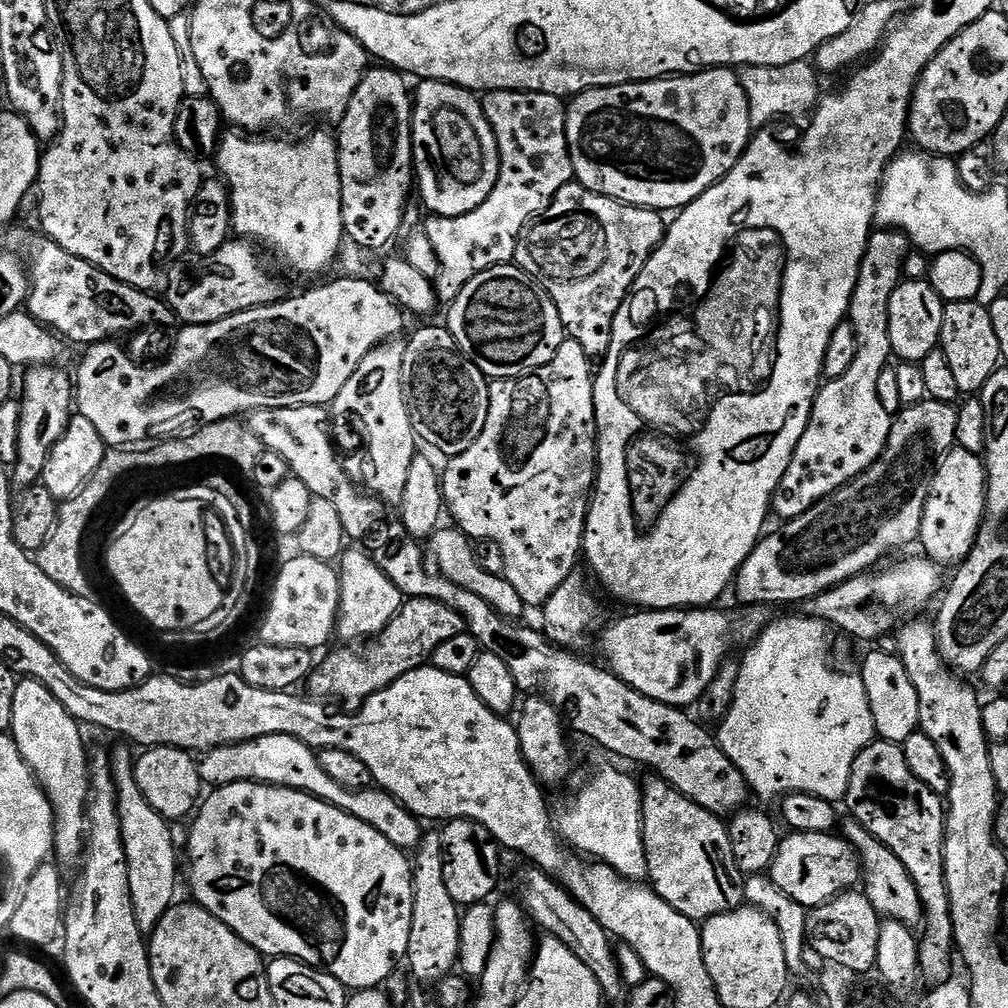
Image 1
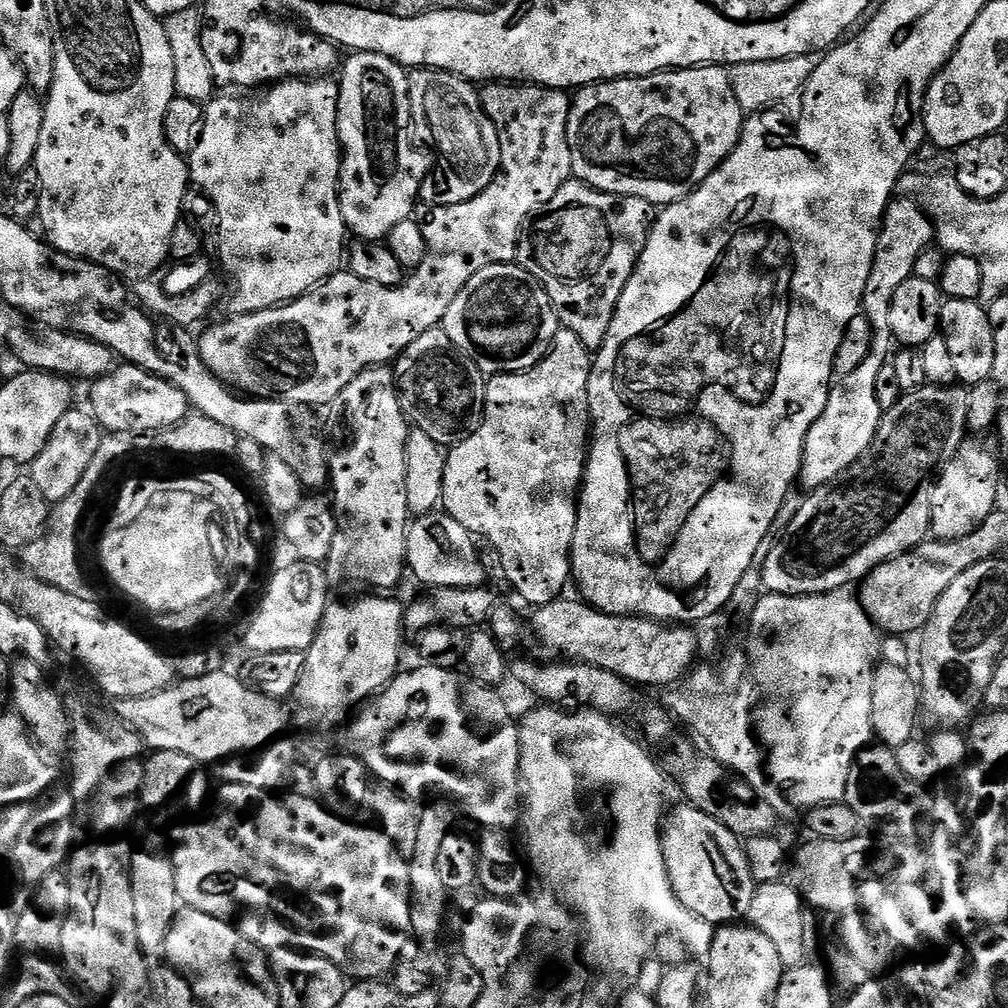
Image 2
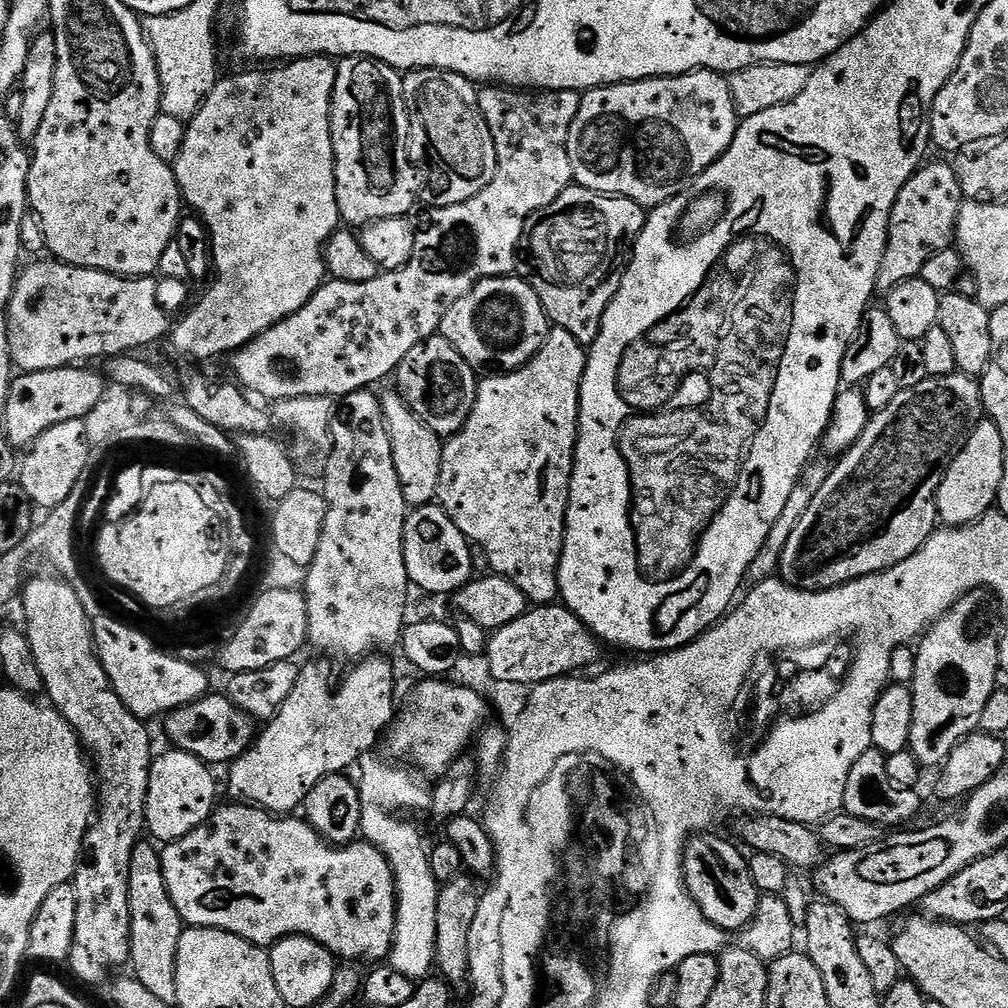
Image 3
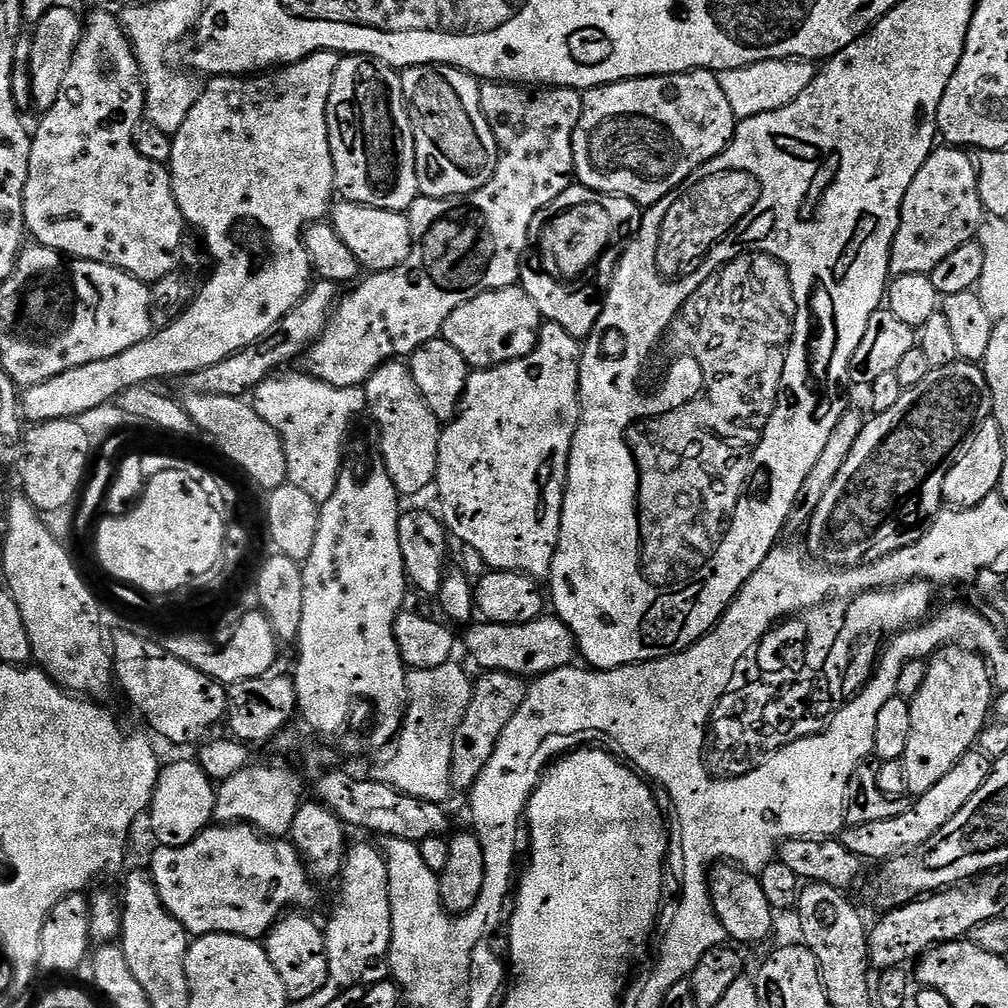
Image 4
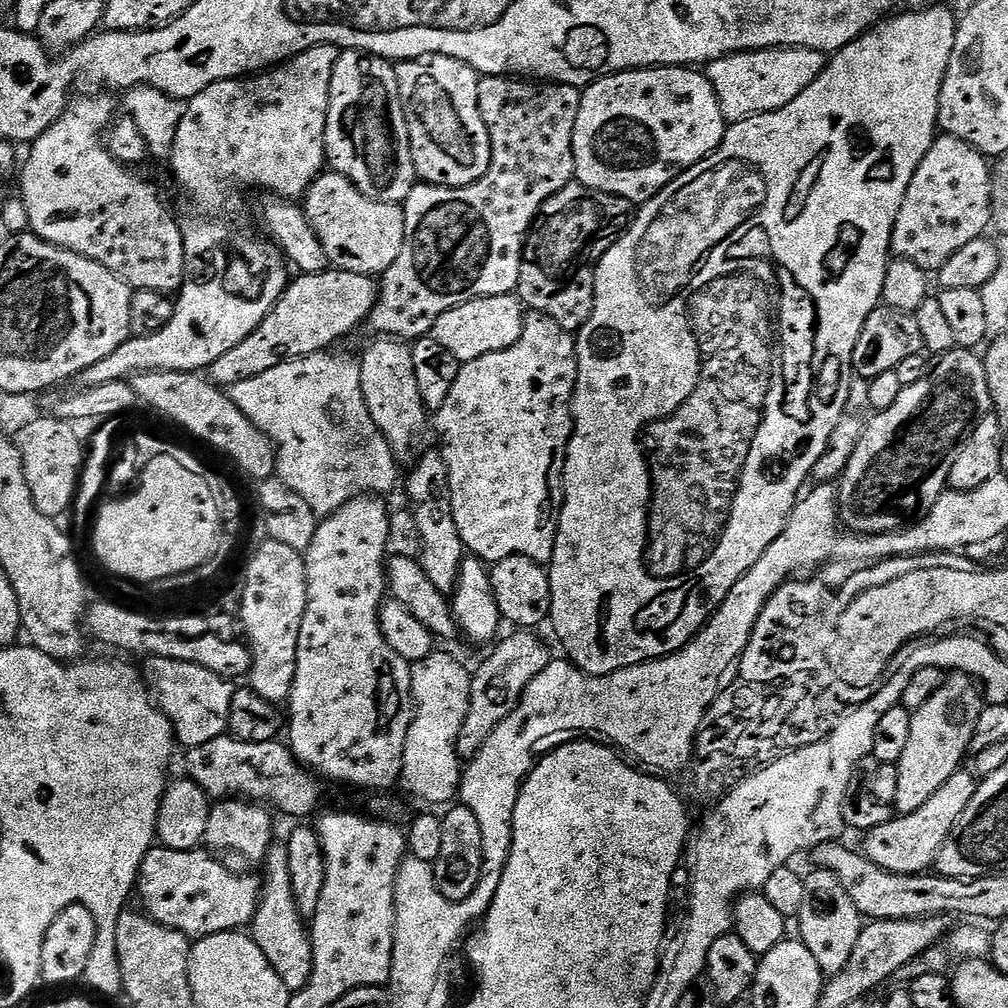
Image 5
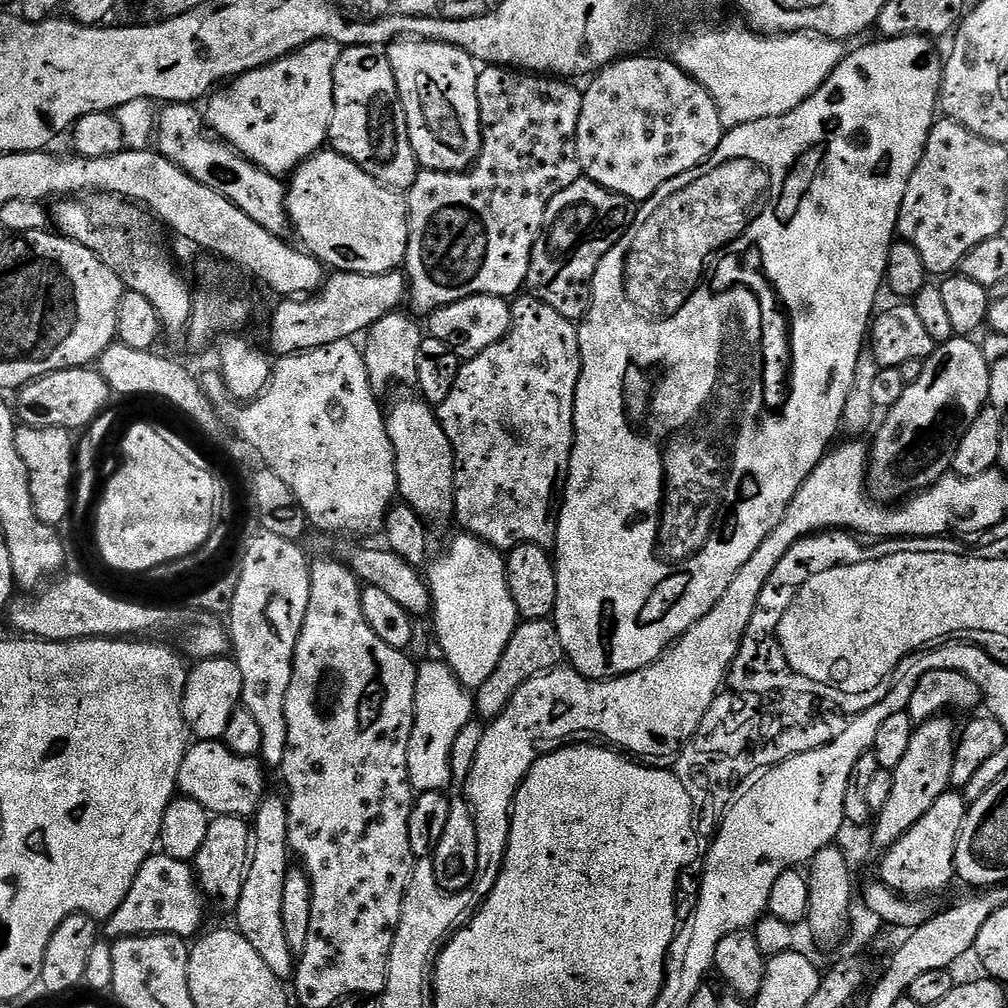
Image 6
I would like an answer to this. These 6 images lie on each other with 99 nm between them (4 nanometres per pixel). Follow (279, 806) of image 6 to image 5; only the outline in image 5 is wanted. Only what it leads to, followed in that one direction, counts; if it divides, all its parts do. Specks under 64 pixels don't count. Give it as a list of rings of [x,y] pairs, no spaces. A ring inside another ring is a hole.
[[[273,842],[268,848],[268,855],[265,856],[262,865],[260,905],[257,906],[252,919],[250,935],[253,942],[262,950],[262,954],[266,954],[266,962],[274,966],[274,974],[282,978],[282,986],[286,986],[289,993],[302,991],[306,982],[310,982],[314,954],[309,925],[304,917],[298,914],[298,908],[294,906],[294,892],[290,890],[290,858],[287,843]]]

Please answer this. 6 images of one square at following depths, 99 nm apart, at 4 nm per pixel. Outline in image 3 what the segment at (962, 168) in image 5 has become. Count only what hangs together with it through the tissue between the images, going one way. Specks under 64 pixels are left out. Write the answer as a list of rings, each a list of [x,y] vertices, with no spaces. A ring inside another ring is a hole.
[[[928,162],[916,169],[890,210],[886,250],[882,254],[882,266],[878,266],[877,293],[893,292],[902,282],[917,279],[922,266],[926,266],[938,250],[953,247],[958,214],[965,202],[958,174],[951,163]]]

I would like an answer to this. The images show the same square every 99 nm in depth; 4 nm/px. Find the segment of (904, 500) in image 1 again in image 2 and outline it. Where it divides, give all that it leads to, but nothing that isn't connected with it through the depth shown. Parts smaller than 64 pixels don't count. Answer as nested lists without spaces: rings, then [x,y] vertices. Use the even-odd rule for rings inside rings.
[[[926,386],[917,392],[903,393],[898,406],[887,409],[881,415],[878,434],[874,434],[874,442],[870,442],[870,450],[866,450],[866,454],[862,454],[862,458],[858,458],[858,462],[850,465],[834,482],[815,489],[811,494],[804,496],[802,510],[798,510],[794,522],[790,522],[790,526],[785,530],[779,542],[773,544],[770,550],[770,558],[766,558],[766,566],[762,570],[764,592],[773,596],[826,596],[830,592],[840,592],[844,590],[847,584],[854,583],[853,585],[855,585],[857,582],[863,581],[864,577],[871,574],[879,564],[884,564],[887,560],[893,560],[895,556],[900,556],[904,552],[909,552],[910,549],[918,547],[919,544],[925,543],[929,539],[932,527],[934,486],[941,474],[946,470],[946,466],[950,466],[950,462],[956,457],[958,450],[969,435],[968,397],[969,393],[960,386],[951,388]]]

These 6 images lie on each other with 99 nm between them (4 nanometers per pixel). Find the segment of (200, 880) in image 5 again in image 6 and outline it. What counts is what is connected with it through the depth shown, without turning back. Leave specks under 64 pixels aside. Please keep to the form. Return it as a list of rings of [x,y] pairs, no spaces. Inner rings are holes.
[[[153,854],[138,870],[130,894],[118,906],[118,910],[107,917],[102,932],[108,938],[121,936],[179,936],[195,937],[204,924],[204,904],[206,897],[200,891],[198,877],[193,865],[187,860],[170,858],[163,854]]]

